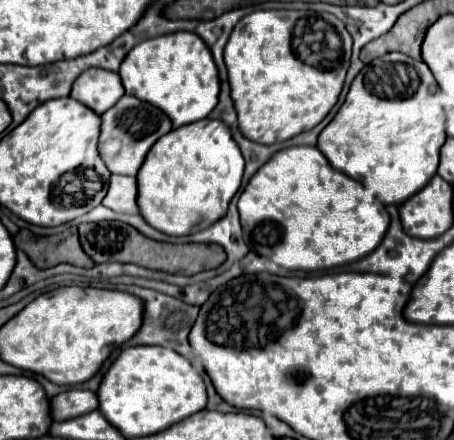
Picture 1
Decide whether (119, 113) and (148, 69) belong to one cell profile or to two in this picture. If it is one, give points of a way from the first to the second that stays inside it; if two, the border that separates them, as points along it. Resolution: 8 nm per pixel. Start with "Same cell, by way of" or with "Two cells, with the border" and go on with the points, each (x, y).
Two cells, with the border (125, 94), (145, 100), (147, 103), (152, 103), (155, 107), (161, 108), (161, 111), (164, 111), (169, 116), (169, 119), (172, 119), (174, 128)

